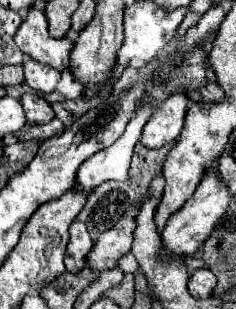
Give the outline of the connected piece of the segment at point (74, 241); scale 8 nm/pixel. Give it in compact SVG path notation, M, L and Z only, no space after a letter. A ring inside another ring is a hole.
M78 220L70 226L70 242L64 254L64 264L70 274L78 274L86 266L86 256L92 250L92 238L86 230L86 226Z

